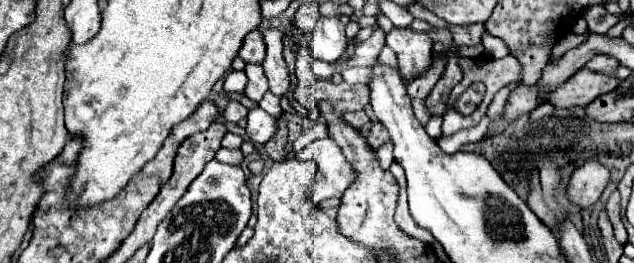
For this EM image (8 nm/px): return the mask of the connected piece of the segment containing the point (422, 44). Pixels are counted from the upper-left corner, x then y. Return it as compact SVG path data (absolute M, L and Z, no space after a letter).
M392 28L386 36L386 46L396 52L400 74L410 80L424 74L432 62L432 38L426 32L420 34L412 28Z

